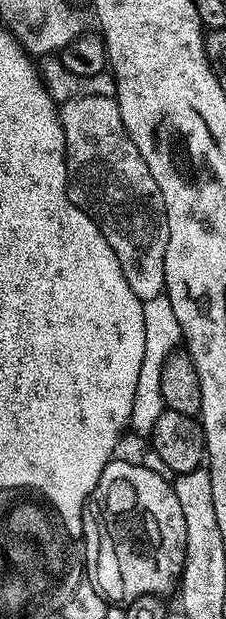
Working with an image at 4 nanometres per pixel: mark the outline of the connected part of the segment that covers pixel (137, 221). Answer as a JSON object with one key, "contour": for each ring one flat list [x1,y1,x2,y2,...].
{"contour":[[75,96,59,108,65,135,65,161,69,197,77,211,85,212,99,226,111,246,131,294,141,301,165,291,167,222,159,194,143,154,131,142,114,97]]}

